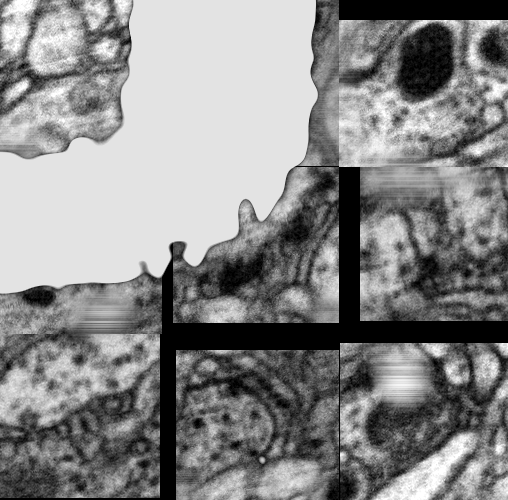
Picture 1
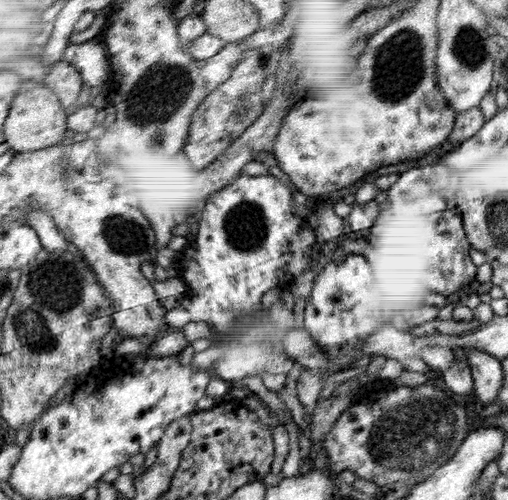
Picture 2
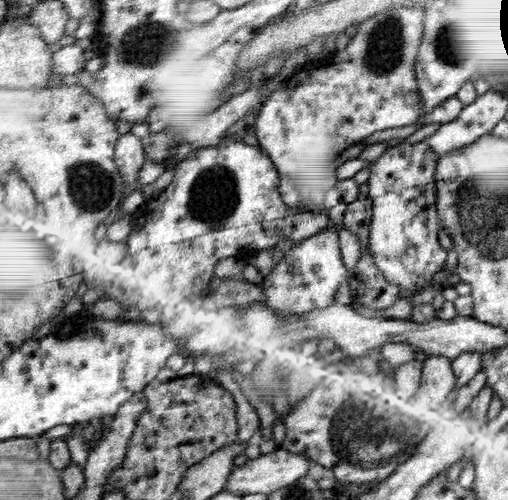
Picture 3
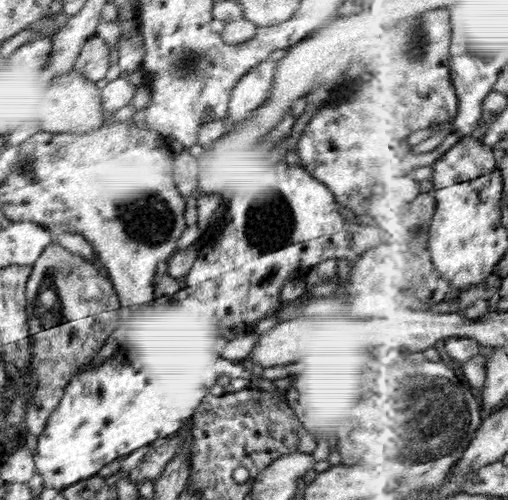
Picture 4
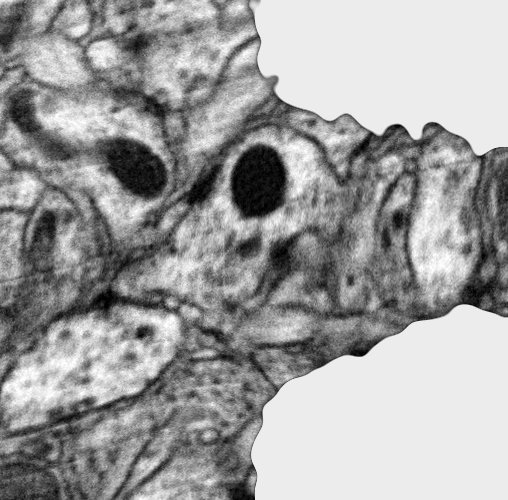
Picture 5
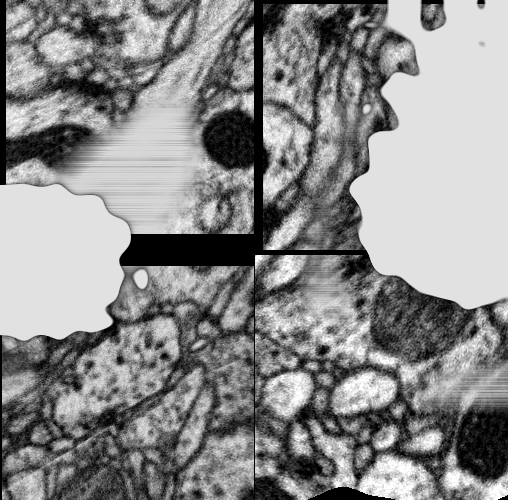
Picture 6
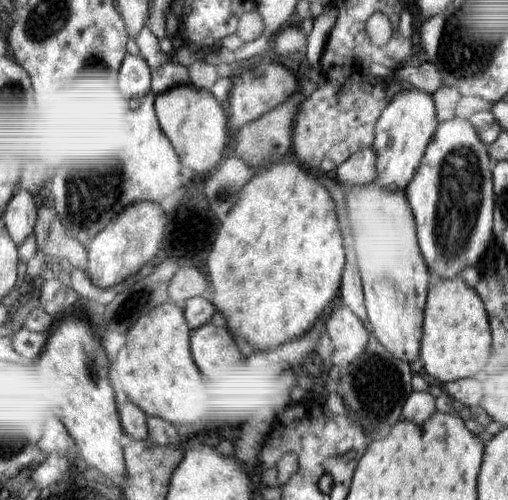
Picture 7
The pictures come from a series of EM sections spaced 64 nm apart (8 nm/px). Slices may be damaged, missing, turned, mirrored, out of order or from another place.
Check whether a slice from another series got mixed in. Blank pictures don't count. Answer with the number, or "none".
7

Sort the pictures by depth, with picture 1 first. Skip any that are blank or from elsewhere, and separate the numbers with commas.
1, 2, 3, 4, 5, 6

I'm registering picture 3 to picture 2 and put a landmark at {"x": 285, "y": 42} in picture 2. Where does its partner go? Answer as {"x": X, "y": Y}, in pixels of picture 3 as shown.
{"x": 281, "y": 11}

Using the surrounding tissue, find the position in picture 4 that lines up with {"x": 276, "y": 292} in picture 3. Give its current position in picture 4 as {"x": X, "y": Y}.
{"x": 337, "y": 303}

